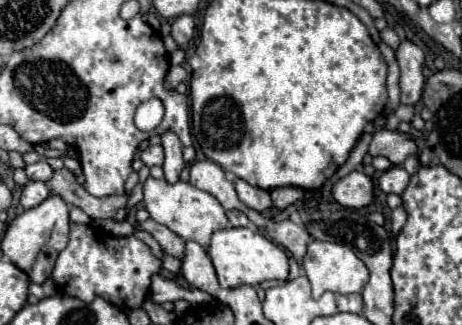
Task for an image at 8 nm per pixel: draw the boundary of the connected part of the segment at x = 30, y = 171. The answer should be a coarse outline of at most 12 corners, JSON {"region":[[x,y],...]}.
{"region":[[46,161],[26,167],[32,181],[48,181],[52,167]]}

